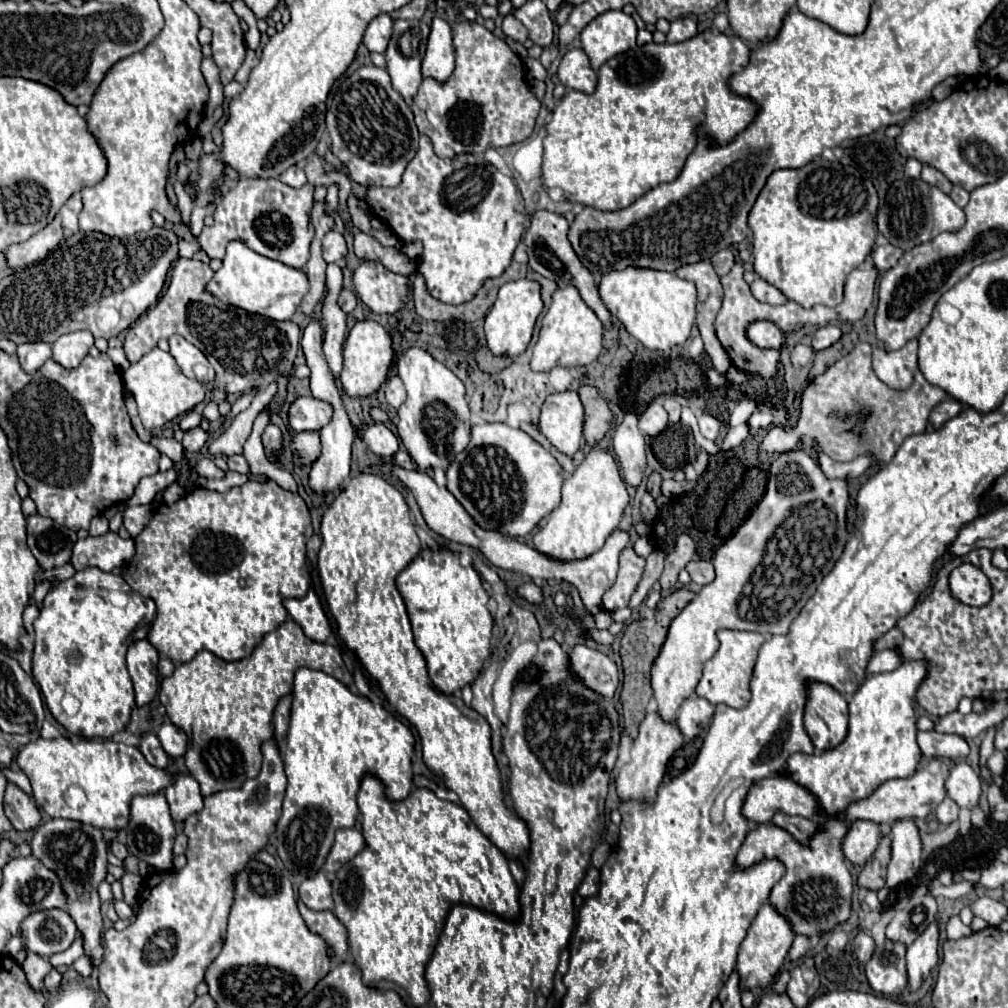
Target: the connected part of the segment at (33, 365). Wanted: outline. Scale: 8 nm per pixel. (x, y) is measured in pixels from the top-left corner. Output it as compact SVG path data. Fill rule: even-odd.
M36 341L36 343L22 343L18 345L18 357L24 367L24 371L32 373L36 371L46 359L52 357L52 347L48 343Z

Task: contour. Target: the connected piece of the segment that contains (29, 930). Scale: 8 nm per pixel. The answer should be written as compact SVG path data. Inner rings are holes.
M64 909L36 911L20 925L24 945L42 957L66 951L76 939L76 925Z

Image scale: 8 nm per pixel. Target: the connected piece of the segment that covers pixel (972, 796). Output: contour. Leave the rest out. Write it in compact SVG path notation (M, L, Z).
M966 761L956 763L950 769L950 777L946 779L948 797L956 801L962 809L974 809L978 805L980 793L982 793L980 777L972 771L972 767Z

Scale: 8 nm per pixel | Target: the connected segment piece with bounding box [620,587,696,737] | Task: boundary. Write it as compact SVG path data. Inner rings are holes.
M682 587L678 591L674 591L672 595L668 595L658 607L656 611L652 613L652 617L648 619L642 619L642 621L636 621L630 625L628 629L628 641L626 643L626 631L622 635L622 647L620 647L620 653L622 653L622 669L624 669L624 681L622 681L622 691L620 691L620 697L622 697L622 707L624 707L624 713L622 713L622 721L626 725L626 729L630 731L632 737L638 735L638 727L642 723L642 719L646 717L646 707L652 699L652 687L650 687L650 665L652 661L656 659L664 639L666 639L666 633L668 633L668 627L670 627L670 621L686 607L686 603L690 603L694 599L694 591Z

